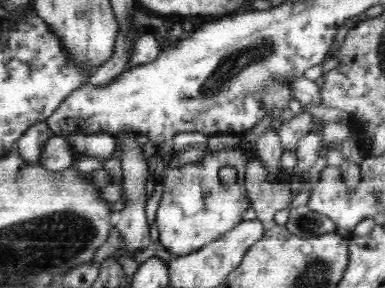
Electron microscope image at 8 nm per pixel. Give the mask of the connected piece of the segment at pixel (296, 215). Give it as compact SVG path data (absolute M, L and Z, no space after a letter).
M307 205L291 208L285 226L292 234L301 238L336 233L333 220L325 214L311 210Z

